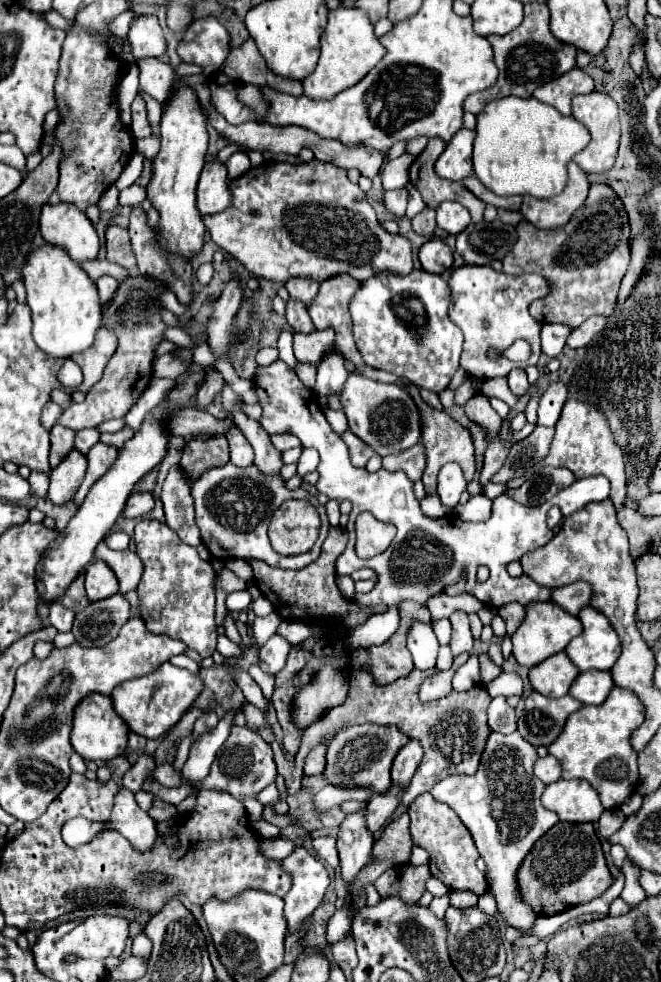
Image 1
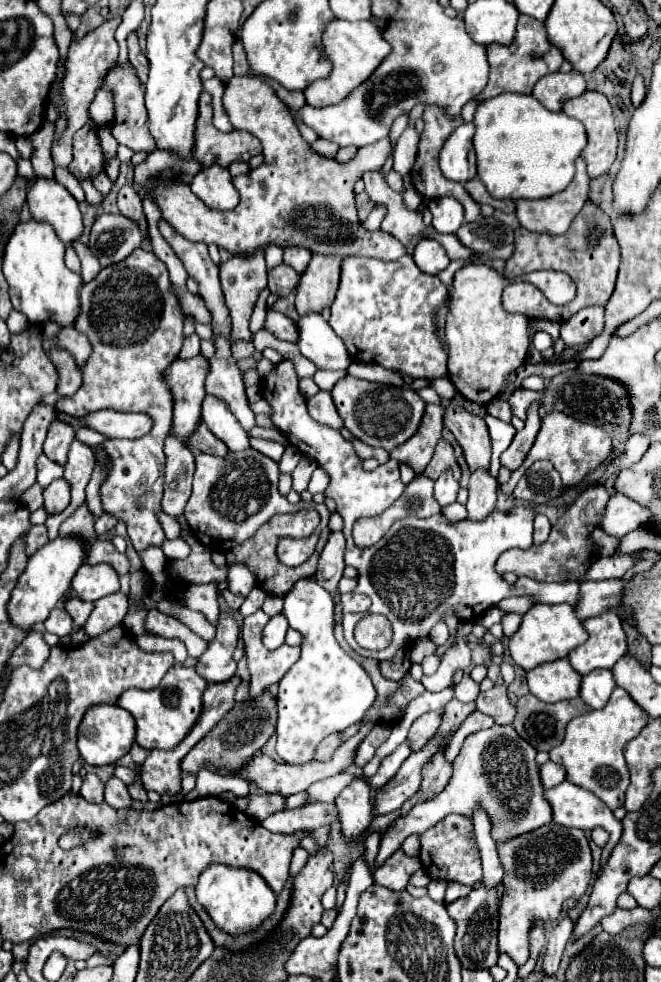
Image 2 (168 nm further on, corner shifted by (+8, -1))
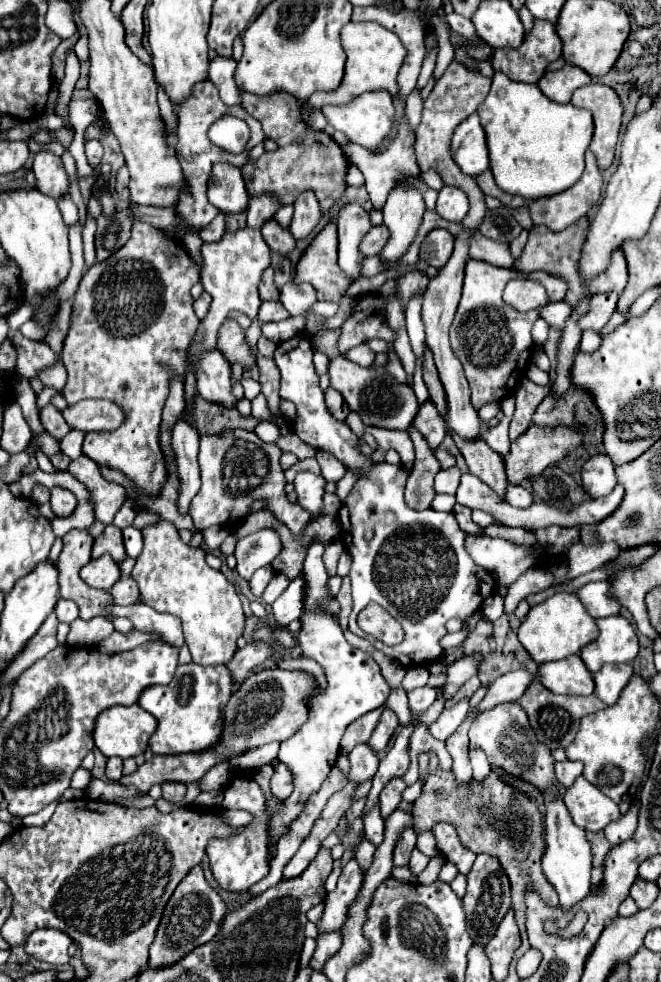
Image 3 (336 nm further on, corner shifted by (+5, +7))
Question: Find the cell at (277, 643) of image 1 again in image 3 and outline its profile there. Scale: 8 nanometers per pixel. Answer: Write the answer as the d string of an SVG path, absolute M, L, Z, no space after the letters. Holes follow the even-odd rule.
M296 577L294 581L290 581L288 589L272 603L276 623L288 625L290 621L298 619L302 611L302 599L304 599L304 581L302 577Z

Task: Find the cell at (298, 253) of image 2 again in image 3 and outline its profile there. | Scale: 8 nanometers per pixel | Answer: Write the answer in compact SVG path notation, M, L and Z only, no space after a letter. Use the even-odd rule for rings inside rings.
M306 191L294 203L294 217L290 223L290 233L296 241L302 241L320 221L320 207L312 191Z

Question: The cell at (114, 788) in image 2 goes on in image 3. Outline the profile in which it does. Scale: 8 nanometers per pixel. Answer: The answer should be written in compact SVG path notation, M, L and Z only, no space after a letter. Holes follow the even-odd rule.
M120 757L108 759L106 777L108 777L108 779L114 779L114 781L120 781L120 779L122 779L122 759L120 759Z

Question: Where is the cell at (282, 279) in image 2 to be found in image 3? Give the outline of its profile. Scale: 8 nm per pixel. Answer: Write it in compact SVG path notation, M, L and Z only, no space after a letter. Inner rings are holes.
M272 219L264 225L264 231L262 231L262 237L264 241L268 243L268 247L280 255L288 255L292 249L296 249L296 241L294 237L290 235L288 229L280 229Z

